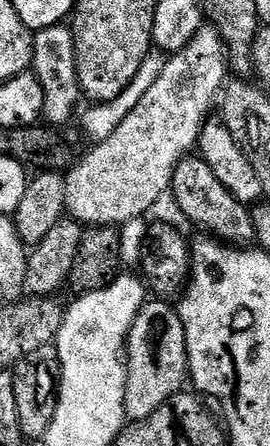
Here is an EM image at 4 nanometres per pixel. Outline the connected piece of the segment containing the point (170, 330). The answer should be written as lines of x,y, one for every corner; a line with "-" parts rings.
151,299
143,306
143,310
137,315
137,319
131,328
131,334
127,336
127,415
131,421
143,421
153,411
162,409
180,392
179,389
189,377
187,363
187,336
183,320
179,318
179,310
174,304
163,299

